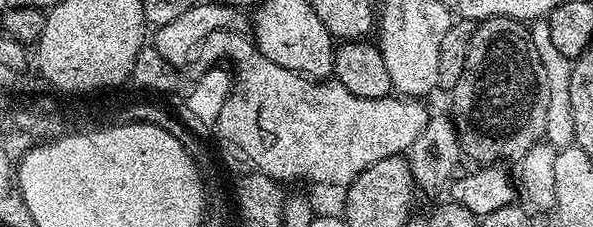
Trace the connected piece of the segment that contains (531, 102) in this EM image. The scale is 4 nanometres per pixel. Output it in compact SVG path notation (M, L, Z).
M492 17L481 20L475 26L464 57L464 69L460 73L460 81L456 81L452 98L452 118L458 131L458 142L462 144L465 158L475 159L475 164L491 165L506 161L502 159L522 161L531 154L536 144L543 142L548 125L548 77L523 20Z

